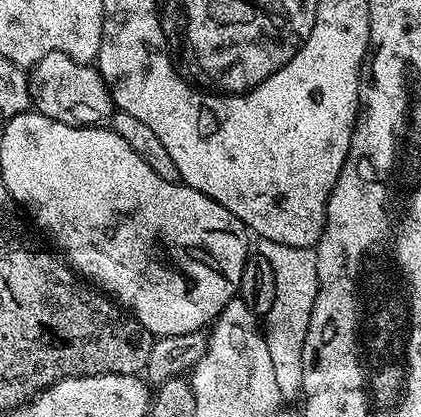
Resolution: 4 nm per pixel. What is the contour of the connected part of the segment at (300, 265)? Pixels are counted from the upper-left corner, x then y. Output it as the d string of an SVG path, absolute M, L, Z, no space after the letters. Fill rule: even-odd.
M266 239L258 244L256 254L267 257L271 273L275 273L275 301L271 301L271 309L263 316L263 334L275 369L275 385L279 385L282 400L289 401L301 395L303 385L303 341L317 296L317 253L307 247L279 245Z

